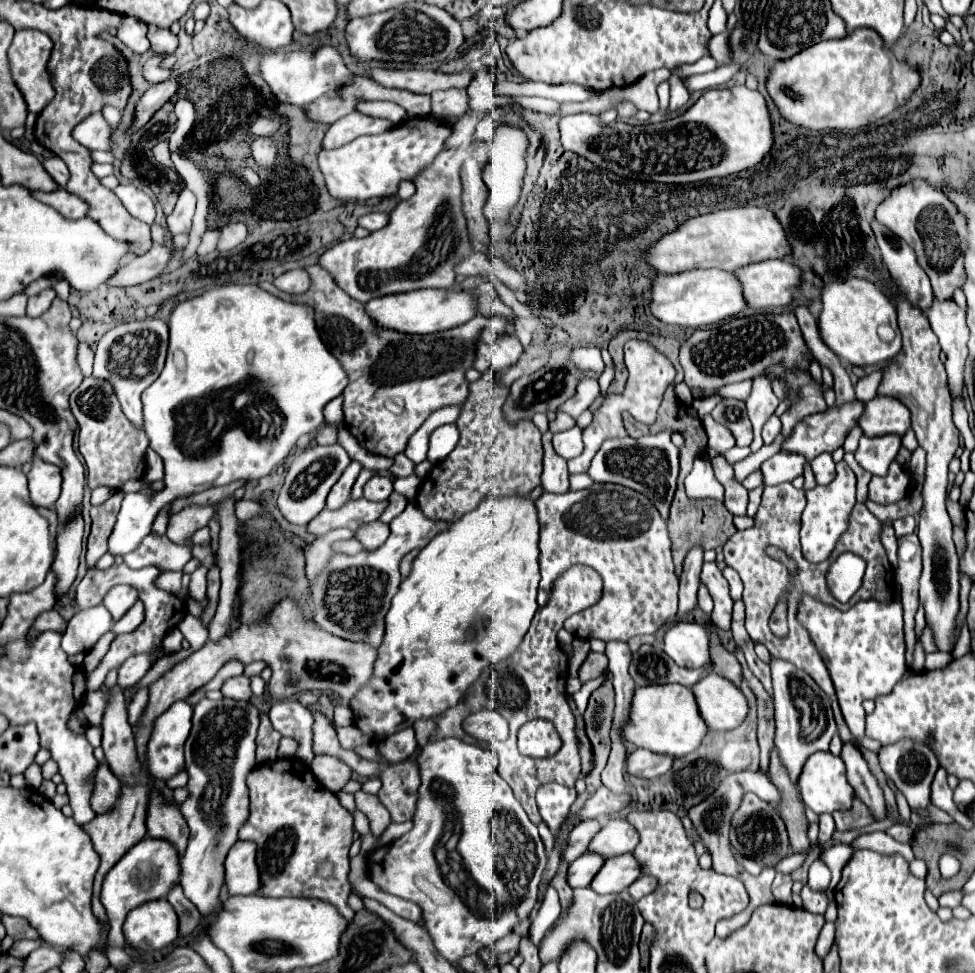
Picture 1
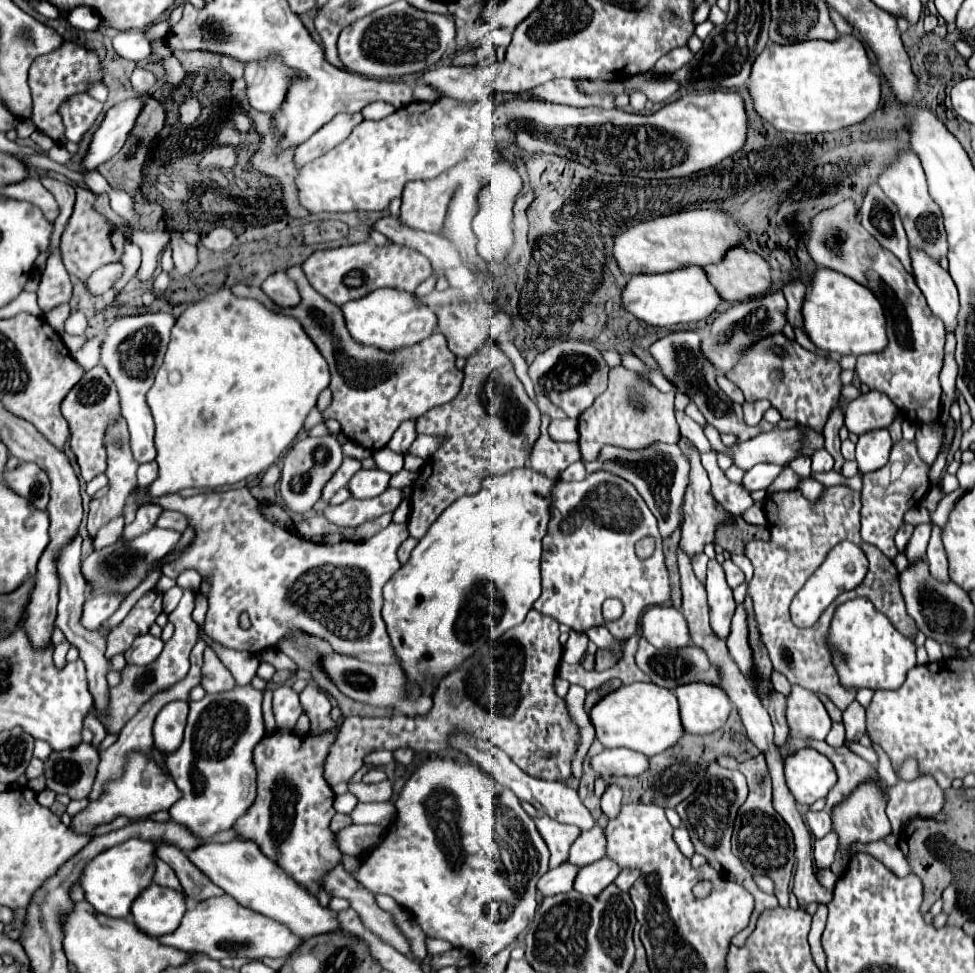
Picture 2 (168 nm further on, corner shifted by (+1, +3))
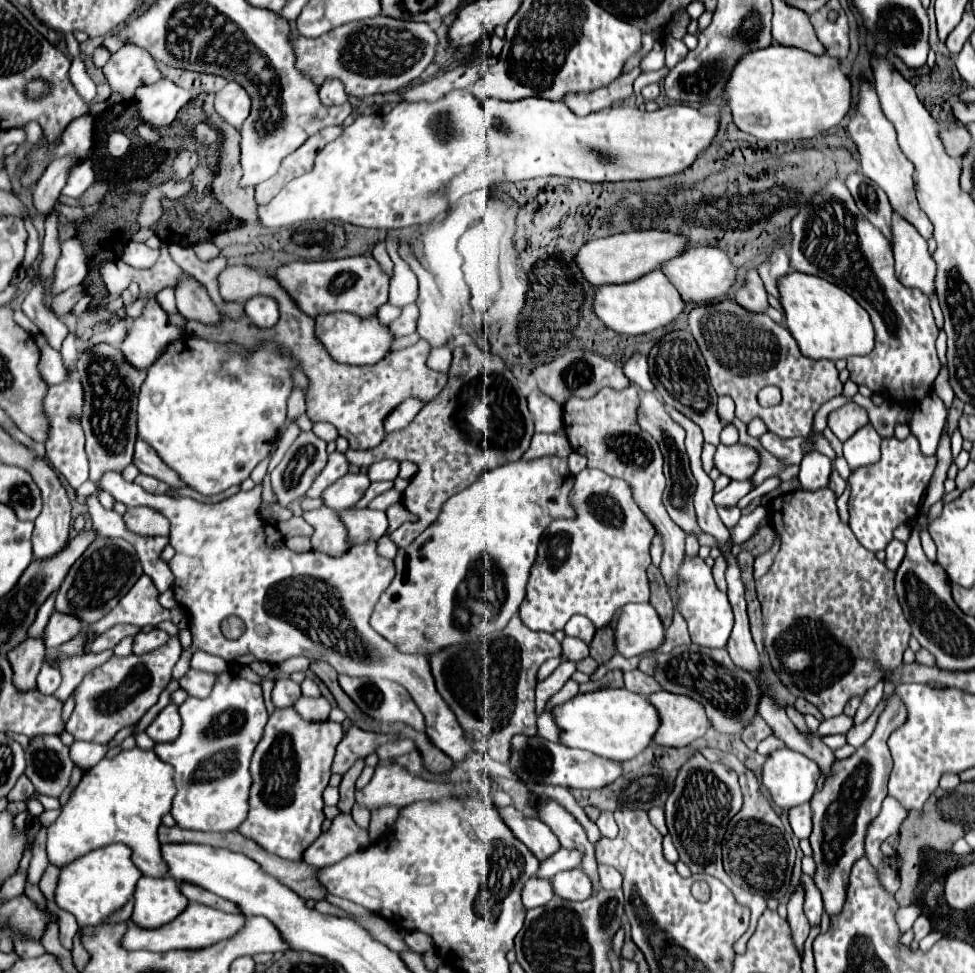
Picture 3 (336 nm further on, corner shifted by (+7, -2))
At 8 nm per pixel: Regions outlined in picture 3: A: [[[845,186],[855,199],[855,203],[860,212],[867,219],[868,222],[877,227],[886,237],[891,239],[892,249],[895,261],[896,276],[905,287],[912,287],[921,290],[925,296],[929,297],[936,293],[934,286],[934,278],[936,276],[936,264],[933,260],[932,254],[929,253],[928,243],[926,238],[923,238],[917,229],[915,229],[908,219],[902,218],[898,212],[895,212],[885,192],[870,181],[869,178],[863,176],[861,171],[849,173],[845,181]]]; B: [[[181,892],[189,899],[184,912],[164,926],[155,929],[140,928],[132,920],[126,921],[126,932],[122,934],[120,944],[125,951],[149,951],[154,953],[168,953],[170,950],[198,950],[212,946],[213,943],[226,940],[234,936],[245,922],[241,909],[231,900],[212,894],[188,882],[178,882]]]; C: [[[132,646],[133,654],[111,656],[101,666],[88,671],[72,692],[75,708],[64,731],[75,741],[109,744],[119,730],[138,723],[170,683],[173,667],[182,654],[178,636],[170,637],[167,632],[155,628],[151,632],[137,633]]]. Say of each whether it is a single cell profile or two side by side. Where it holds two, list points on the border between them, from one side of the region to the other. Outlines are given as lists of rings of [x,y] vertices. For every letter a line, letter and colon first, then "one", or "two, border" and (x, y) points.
A: two, border (894, 211), (889, 219), (889, 237)
B: two, border (190, 903), (203, 903), (228, 913), (242, 913)
C: two, border (170, 639), (151, 651), (133, 654)

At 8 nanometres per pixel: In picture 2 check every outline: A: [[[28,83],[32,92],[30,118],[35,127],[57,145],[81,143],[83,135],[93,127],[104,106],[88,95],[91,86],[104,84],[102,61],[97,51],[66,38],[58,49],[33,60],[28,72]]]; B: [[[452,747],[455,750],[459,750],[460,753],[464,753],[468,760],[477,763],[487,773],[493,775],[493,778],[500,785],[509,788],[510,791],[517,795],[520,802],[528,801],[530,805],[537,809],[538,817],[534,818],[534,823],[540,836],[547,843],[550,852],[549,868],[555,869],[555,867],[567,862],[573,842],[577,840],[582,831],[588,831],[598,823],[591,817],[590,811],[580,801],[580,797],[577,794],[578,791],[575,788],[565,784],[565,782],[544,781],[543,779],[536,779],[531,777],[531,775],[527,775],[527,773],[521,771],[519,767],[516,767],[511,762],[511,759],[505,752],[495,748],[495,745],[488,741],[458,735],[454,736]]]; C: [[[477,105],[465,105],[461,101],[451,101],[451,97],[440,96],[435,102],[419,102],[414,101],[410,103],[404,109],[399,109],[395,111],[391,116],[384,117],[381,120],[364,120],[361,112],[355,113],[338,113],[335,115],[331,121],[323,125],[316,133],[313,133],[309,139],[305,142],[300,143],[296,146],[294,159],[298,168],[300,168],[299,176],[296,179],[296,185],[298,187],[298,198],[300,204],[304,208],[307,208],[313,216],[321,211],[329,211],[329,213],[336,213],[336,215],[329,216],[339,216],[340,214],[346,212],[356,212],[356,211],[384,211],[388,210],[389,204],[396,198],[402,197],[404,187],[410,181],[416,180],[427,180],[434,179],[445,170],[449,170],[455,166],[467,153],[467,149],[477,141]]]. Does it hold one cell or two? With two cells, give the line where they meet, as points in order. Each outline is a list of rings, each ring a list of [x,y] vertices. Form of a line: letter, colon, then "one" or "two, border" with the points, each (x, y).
A: two, border (87, 94), (78, 93), (73, 95), (59, 108), (64, 135), (68, 141)
B: two, border (538, 816), (546, 815), (558, 822), (576, 824), (582, 830)
C: two, border (363, 119), (344, 140), (299, 167)

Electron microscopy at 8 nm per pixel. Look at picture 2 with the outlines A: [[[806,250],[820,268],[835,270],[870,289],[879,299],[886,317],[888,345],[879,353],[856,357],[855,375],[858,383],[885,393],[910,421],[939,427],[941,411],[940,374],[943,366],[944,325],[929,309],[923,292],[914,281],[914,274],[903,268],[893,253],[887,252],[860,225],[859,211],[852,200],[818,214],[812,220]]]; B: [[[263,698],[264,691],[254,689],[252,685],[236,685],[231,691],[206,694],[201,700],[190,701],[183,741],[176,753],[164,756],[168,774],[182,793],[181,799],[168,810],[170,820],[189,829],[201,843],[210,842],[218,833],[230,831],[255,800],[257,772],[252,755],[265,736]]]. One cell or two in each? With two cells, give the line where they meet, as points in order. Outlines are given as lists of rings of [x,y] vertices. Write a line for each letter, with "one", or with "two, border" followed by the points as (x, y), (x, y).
A: one
B: one

